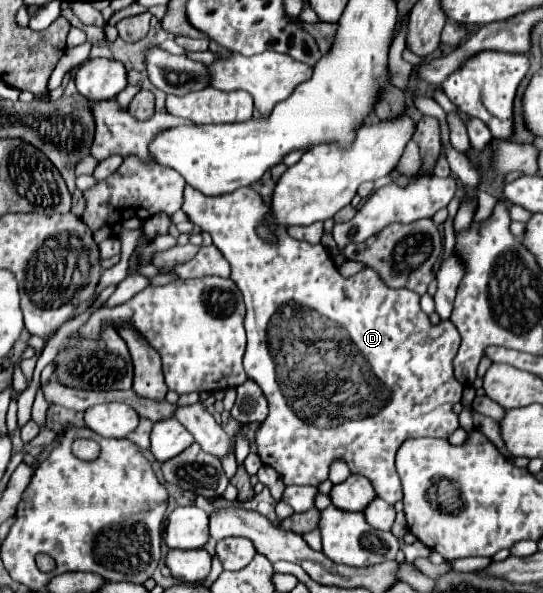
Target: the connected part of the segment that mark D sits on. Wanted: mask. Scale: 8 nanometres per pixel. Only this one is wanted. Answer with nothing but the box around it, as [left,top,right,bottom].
[183,186,463,504]

